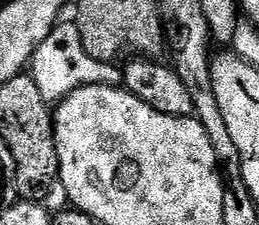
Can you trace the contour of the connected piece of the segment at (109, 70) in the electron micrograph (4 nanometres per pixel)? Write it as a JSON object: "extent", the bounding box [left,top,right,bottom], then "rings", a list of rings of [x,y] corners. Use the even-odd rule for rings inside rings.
{"extent":[29,21,124,103],"rings":[[[75,21],[58,22],[43,41],[30,60],[29,73],[35,85],[41,90],[43,99],[57,103],[77,88],[87,84],[105,83],[109,86],[120,86],[124,82],[124,72],[120,66],[112,63],[96,61],[83,46],[82,34],[79,33]]]}

